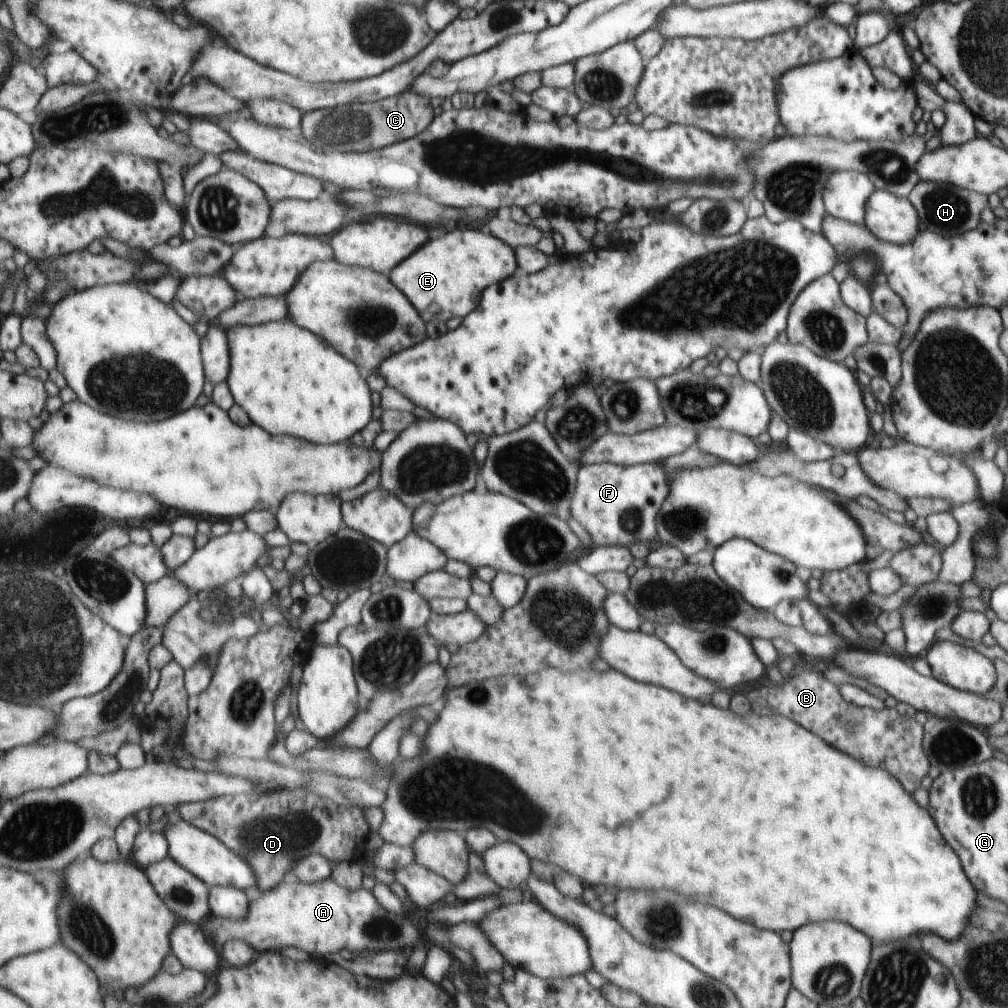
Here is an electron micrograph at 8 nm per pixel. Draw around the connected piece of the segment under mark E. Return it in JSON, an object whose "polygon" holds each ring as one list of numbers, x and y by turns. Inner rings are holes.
{"polygon":[[453,230,439,236,435,234,434,239,399,262,387,276,427,322,445,322,471,312,479,302,479,292,484,292,487,284,505,281,513,270,515,258,507,243,479,230]]}

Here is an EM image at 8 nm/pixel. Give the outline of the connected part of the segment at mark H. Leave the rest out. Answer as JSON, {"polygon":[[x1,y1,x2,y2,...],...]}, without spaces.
{"polygon":[[917,181,906,198,918,211,921,228,942,236,959,235,977,226,979,214,987,208,987,196,946,182]]}

